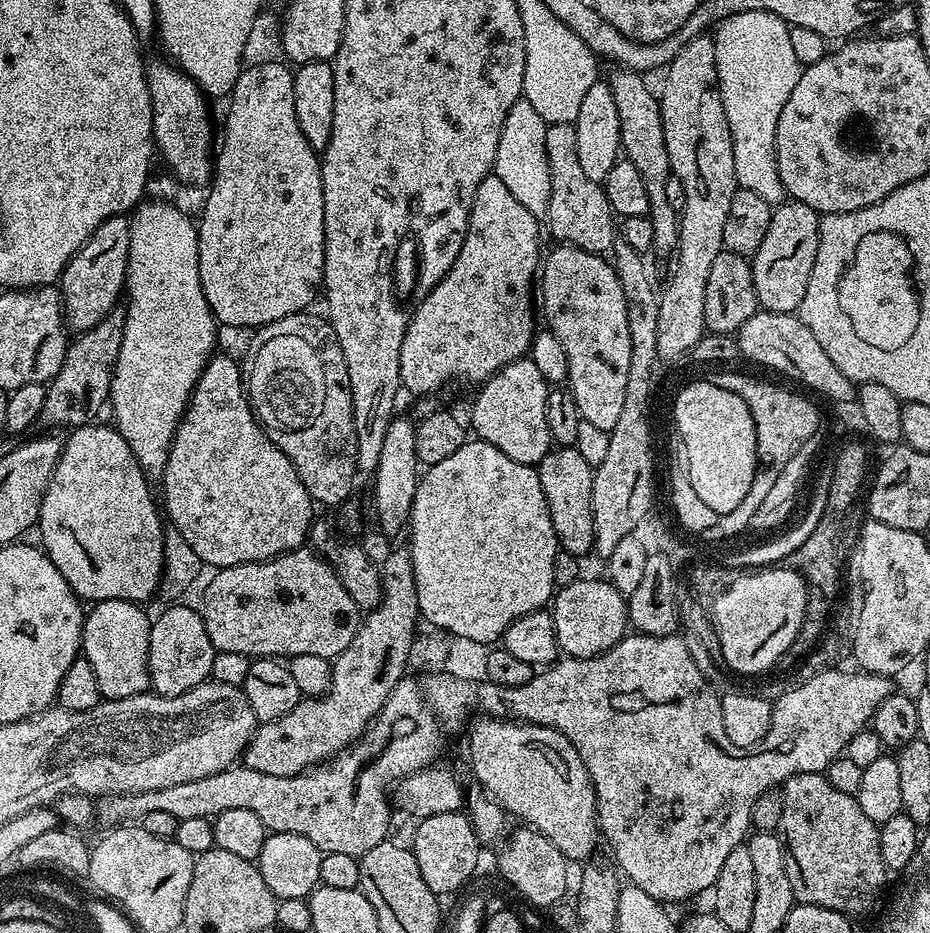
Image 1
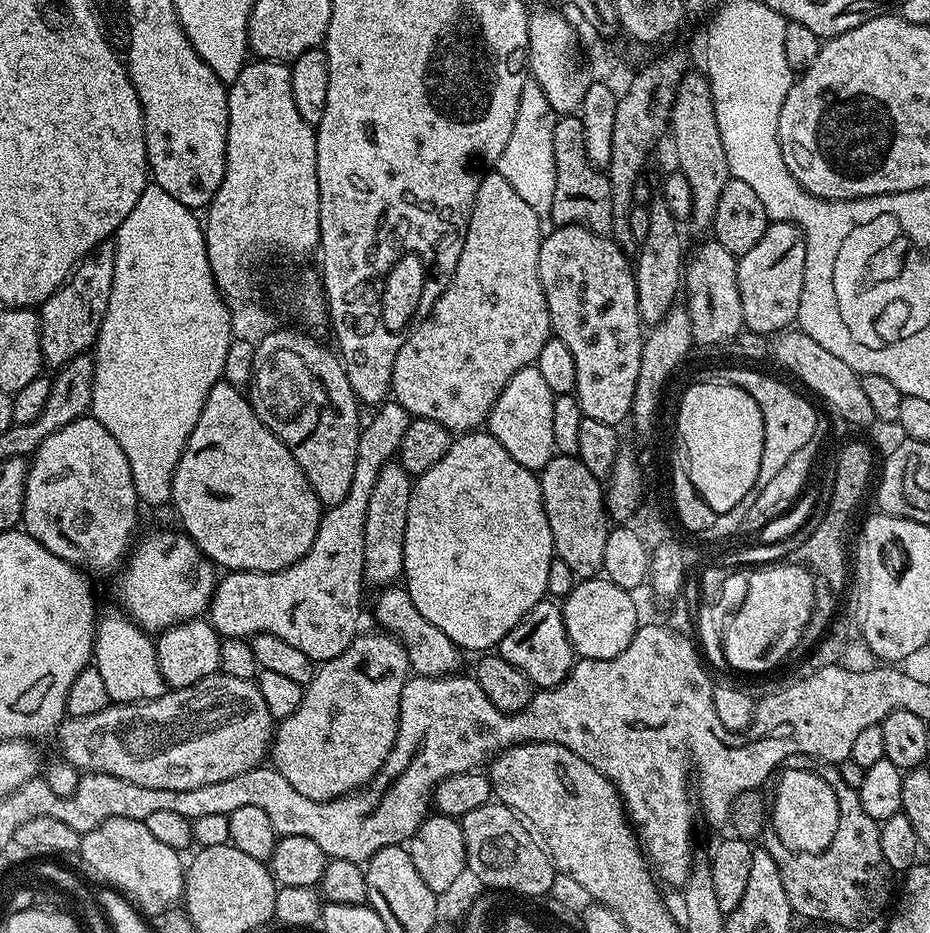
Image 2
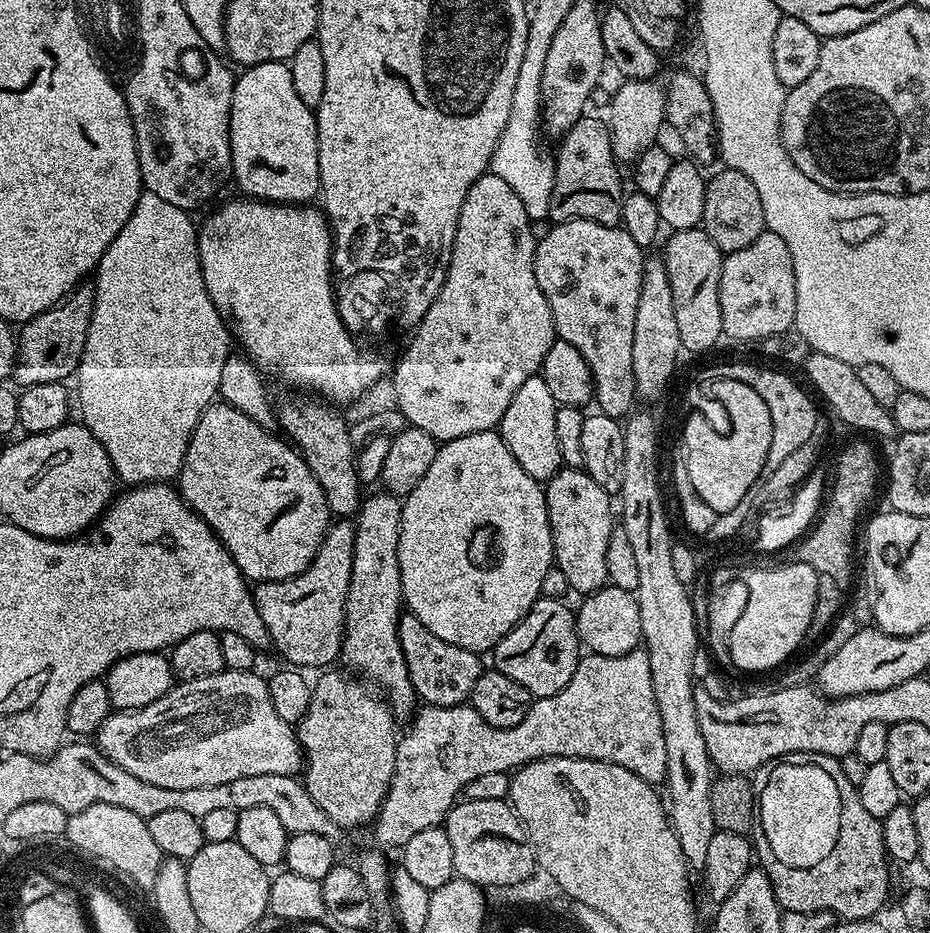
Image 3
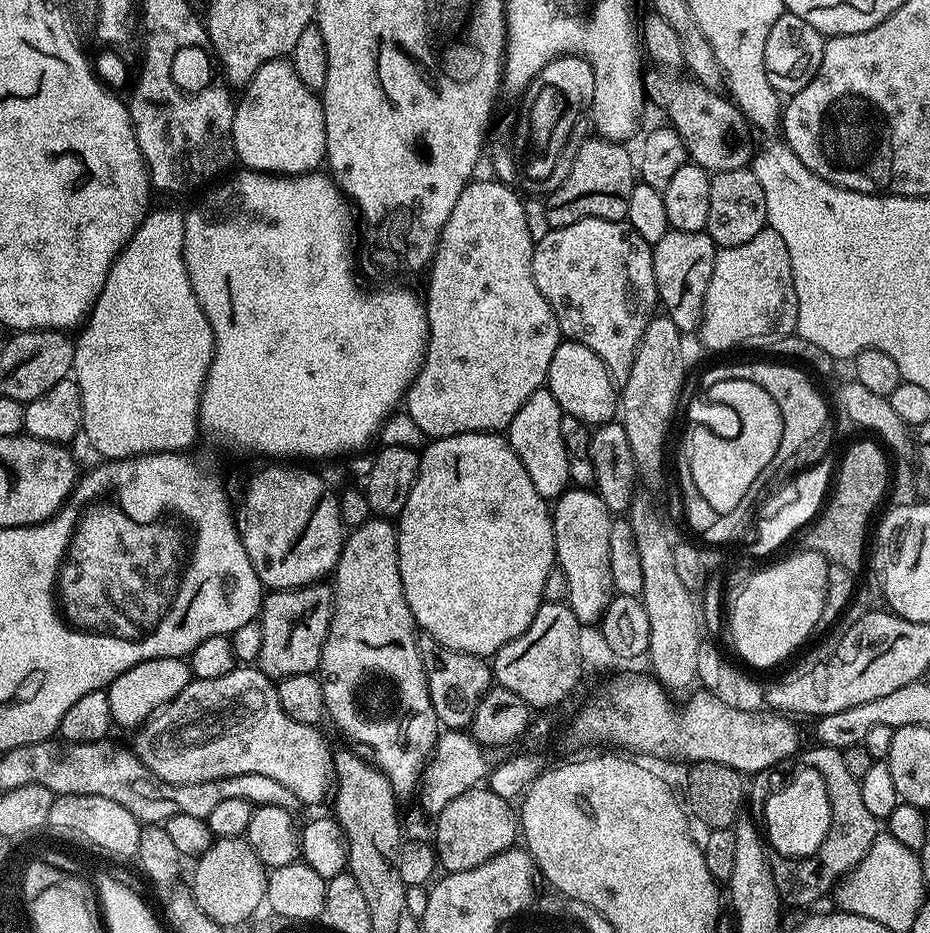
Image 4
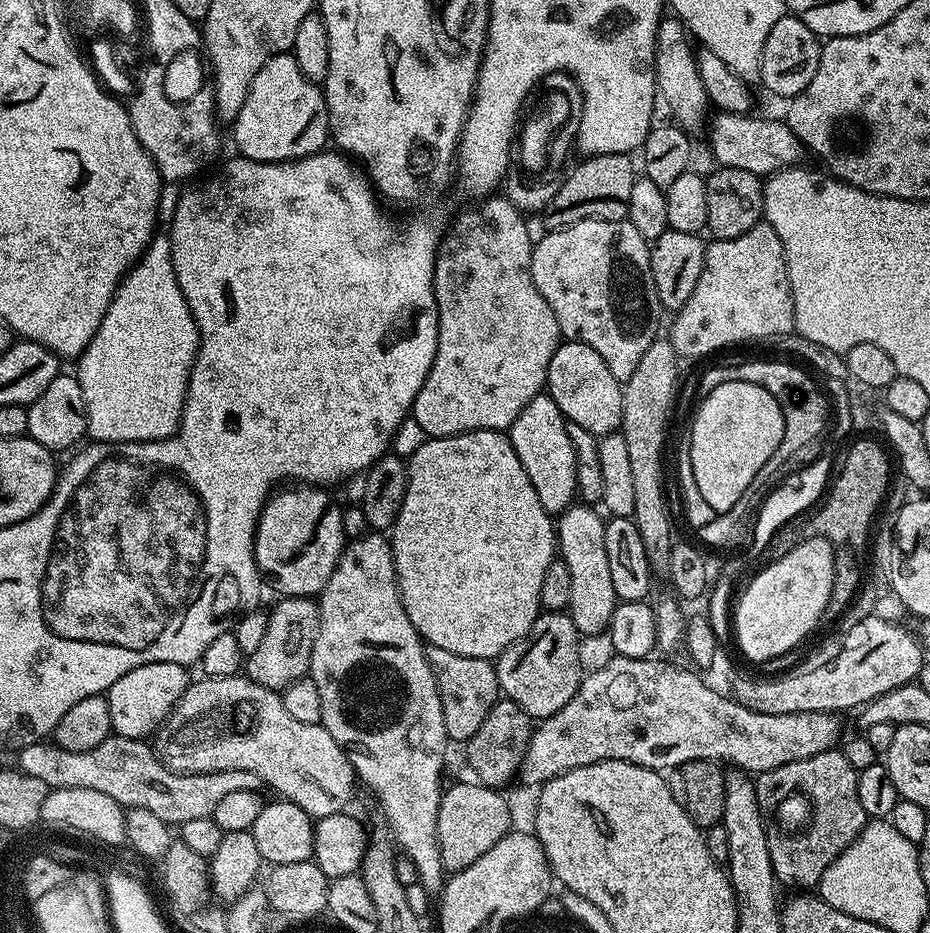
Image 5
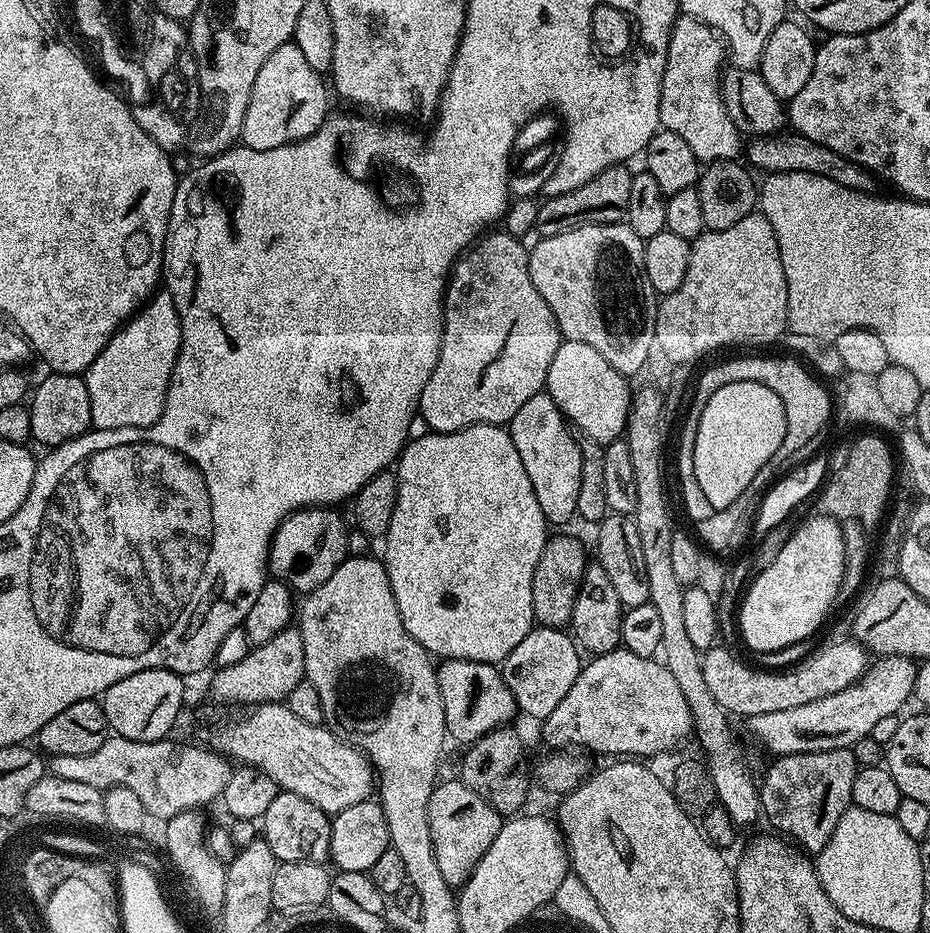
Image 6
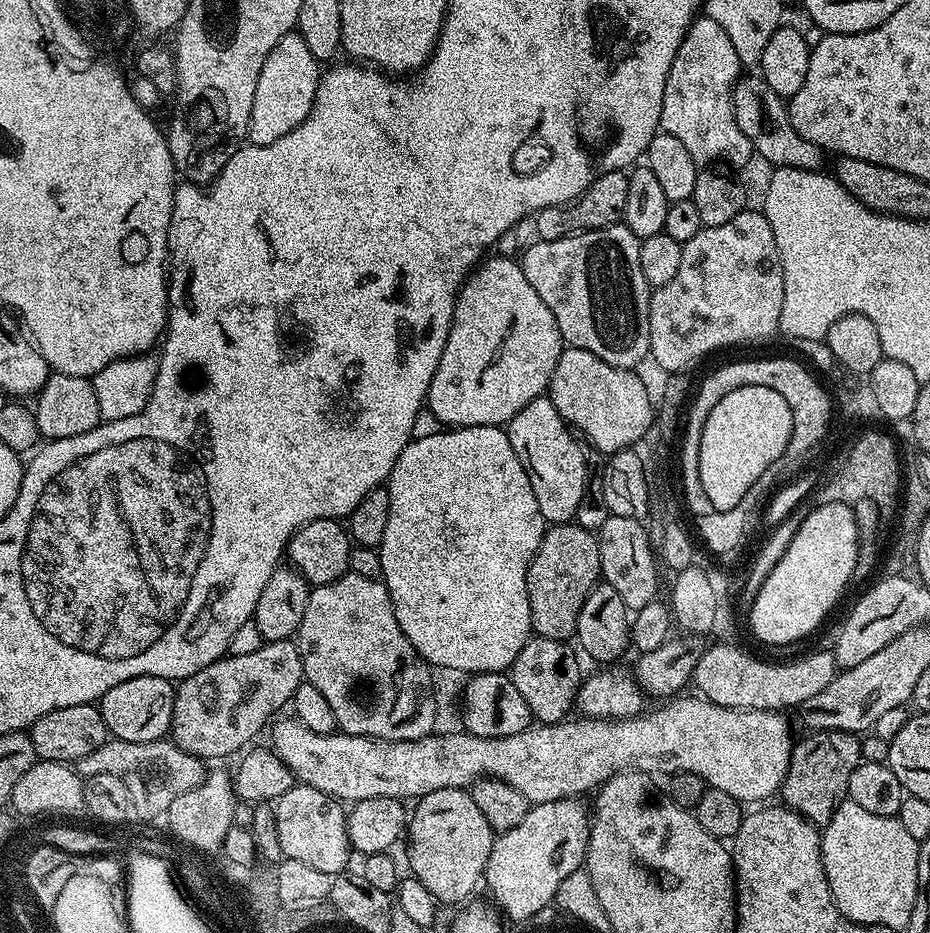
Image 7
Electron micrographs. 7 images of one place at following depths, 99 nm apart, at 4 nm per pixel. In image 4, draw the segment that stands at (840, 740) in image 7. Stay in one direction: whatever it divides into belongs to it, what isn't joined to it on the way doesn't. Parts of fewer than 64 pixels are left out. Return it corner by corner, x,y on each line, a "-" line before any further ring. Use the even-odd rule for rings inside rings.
827,746
815,747
801,751
798,760
808,760
812,768
824,768
824,776
832,776
832,812
836,812
836,824
832,824
828,844
824,844
828,852
820,852
820,860
808,860
808,864
788,864
788,860
776,860
772,869
781,901
785,905
797,904
800,908
822,899
828,891
829,895
853,869
859,867
878,835
878,817
866,810
860,781
850,778
842,762
842,751

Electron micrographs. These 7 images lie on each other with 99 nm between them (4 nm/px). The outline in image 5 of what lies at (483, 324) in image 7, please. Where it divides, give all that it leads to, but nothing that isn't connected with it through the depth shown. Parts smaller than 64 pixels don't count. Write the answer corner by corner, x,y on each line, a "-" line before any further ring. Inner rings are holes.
489,194
476,204
473,208
468,208
465,212
460,212
456,216
456,221
448,228
448,233
443,233
442,239
439,241
436,250
436,265
432,271
432,285
434,286
434,294
436,295
436,305
438,306
438,350
434,354
434,362
430,366
430,374
426,374
426,382
422,382
422,390
418,390
418,398
412,404
410,416
417,420
418,426
421,427
423,435
428,438
435,438
437,436
457,436
459,432
494,432
497,430
511,429
512,424
518,418
518,414
534,397
541,395
545,391
548,382
548,371
550,370
550,358
554,358
557,348
562,343
560,334
560,327
558,326
558,318
554,318
554,310
550,310
550,306
546,302
546,298
542,298
542,294
538,294
538,290
534,286
534,278
532,277
532,246
534,243
534,236
528,233
529,222
523,212
519,212
504,194

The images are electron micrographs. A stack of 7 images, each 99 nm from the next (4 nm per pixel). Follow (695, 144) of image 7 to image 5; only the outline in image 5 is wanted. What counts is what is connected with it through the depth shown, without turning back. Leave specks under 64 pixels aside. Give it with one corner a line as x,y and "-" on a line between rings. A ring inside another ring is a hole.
672,14
661,19
656,31
656,87
662,104
672,111
672,116
676,119
673,121
685,130
693,130
700,123
703,125
710,112
708,95
702,86
702,78
698,76
696,52
691,43
693,41
683,20

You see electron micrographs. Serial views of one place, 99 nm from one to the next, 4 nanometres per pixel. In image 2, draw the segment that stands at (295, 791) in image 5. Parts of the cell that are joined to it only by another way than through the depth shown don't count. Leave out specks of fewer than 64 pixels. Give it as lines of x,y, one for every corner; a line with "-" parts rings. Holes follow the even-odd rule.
223,674
207,676
202,682
194,682
194,686
165,690
158,698
145,700
142,704
112,704
106,710
98,710
98,714
90,714
86,718
68,718
60,725
60,752
65,761
81,773
105,772
114,774
114,778
122,778
126,782
134,782
134,786
150,786
154,790
194,790
198,786
206,786
210,782
226,782
226,778
234,778
234,774
242,774
251,768
259,768
265,763
270,752
274,721
270,710
266,710
266,701
262,699
262,690
250,680
230,678

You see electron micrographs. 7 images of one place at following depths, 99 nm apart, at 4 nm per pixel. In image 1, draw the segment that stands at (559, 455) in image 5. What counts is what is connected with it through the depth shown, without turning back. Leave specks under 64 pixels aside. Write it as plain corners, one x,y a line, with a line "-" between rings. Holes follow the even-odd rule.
521,358
502,366
502,370
498,370
489,380
485,380
483,384
479,385
477,392
480,393
477,394
476,401
472,404
471,431
473,428
476,431
473,433
479,439
490,442
490,446
498,446
498,450
502,450
502,454
514,458
514,462
539,465
541,458
553,447
550,426
546,422
546,398
549,391
548,381
542,378
538,366
534,366
532,359

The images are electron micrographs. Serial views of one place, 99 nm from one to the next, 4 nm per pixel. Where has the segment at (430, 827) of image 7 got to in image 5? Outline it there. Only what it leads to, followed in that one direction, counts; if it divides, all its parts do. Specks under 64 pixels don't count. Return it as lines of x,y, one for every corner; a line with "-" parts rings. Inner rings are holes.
479,782
472,784
452,784
443,789
440,798
440,809
438,810
438,846
442,854
442,862
449,873
466,870
466,866
474,866
490,846
494,846
503,836
507,836
512,824
512,812
508,809
508,804
504,801
504,792
488,788

